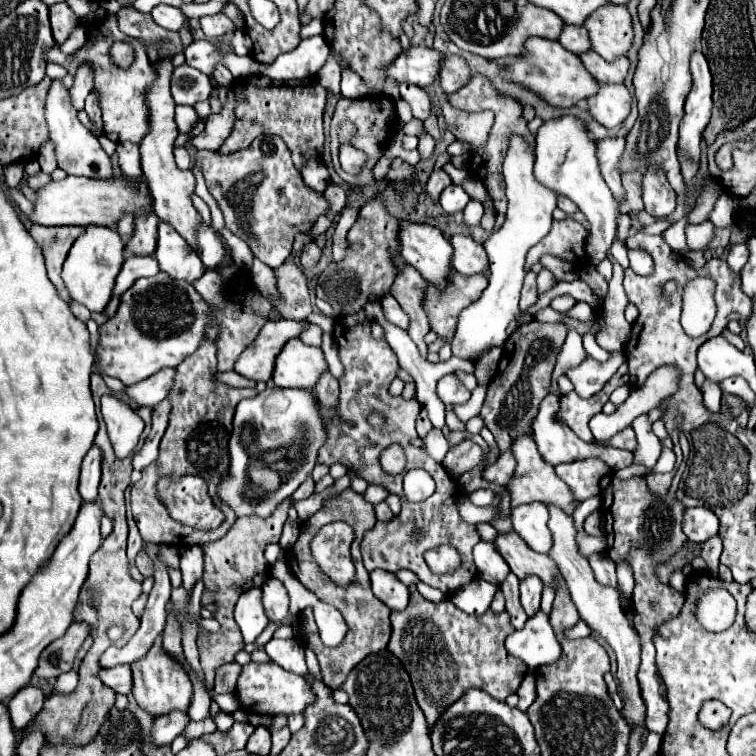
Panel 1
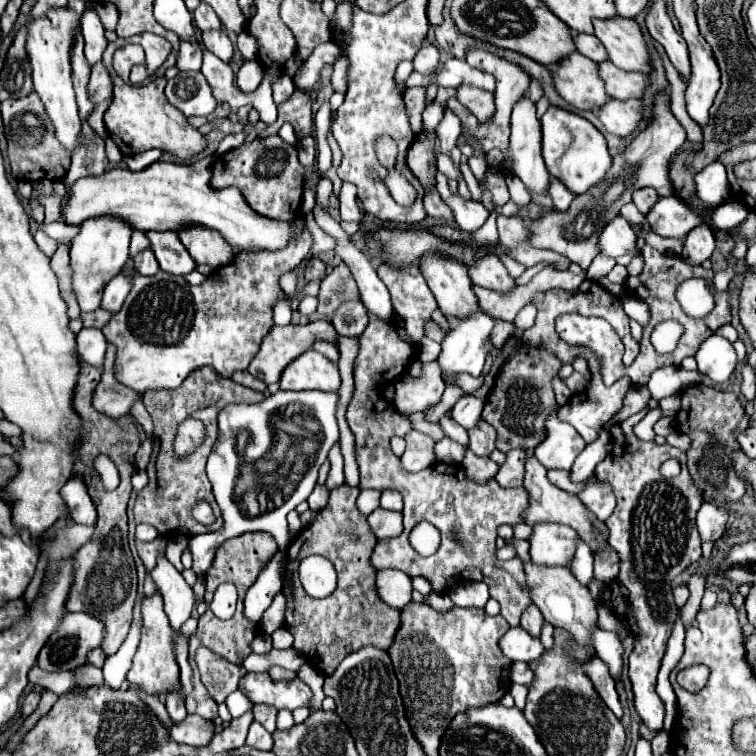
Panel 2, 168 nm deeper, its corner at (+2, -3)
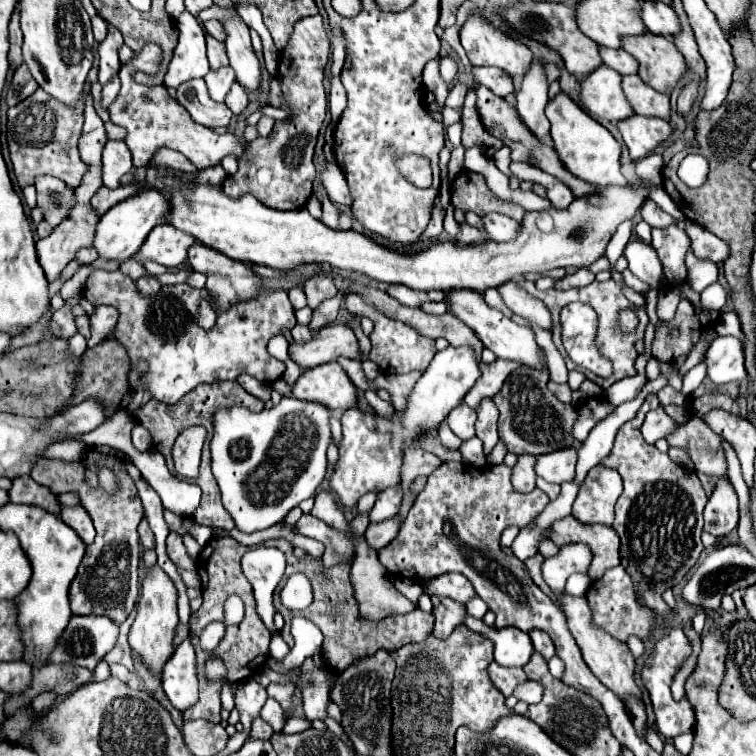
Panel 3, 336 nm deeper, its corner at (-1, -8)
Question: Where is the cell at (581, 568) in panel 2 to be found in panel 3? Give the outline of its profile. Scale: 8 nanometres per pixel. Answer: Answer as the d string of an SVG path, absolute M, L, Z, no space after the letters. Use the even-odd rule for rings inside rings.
M575 574L575 576L569 576L565 592L571 596L585 596L585 592L589 590L589 584L591 584L591 578L587 574Z

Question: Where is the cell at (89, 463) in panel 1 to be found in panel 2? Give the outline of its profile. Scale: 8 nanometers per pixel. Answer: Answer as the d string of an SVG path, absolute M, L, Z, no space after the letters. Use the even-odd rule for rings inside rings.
M72 477L62 489L60 495L64 499L64 505L68 509L68 515L74 523L82 523L82 525L94 525L96 523L96 507L86 491L86 487L82 485L82 479Z

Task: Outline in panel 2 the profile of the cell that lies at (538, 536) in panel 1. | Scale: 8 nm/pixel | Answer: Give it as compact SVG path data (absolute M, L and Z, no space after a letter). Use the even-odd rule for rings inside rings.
M540 523L530 537L530 555L536 565L566 565L576 551L580 537L566 525Z

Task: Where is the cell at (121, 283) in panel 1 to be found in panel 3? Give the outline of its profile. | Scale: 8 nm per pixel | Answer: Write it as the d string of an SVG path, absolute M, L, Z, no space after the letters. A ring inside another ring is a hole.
M97 306L95 308L95 314L91 316L93 336L87 340L87 346L93 348L103 338L107 338L111 334L111 330L113 330L113 324L117 324L117 318L119 318L117 308L113 308L113 306Z

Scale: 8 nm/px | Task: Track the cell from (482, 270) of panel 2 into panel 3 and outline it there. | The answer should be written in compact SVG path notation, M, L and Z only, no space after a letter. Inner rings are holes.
M509 280L501 286L497 286L503 302L519 316L539 324L541 328L549 330L551 328L551 314L549 310L545 308L545 304L541 300L537 300L535 296L529 296L529 292L525 292L525 288L515 282L515 280Z

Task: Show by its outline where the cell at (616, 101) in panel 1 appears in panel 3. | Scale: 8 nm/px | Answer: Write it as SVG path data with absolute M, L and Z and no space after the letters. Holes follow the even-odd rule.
M633 114L625 120L619 120L617 128L629 148L631 160L641 160L643 156L651 154L657 144L665 142L671 136L669 122L653 116Z

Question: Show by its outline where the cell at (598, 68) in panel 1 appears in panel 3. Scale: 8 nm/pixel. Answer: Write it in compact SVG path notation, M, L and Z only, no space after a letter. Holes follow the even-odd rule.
M623 76L621 88L635 110L635 114L641 116L657 116L663 120L669 120L669 96L661 94L649 84L645 84L639 76Z

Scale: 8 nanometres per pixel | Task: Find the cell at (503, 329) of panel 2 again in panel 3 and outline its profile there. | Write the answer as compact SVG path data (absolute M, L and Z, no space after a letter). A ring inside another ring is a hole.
M467 290L449 292L447 294L447 306L449 306L449 312L453 316L457 316L461 322L465 322L477 334L477 338L483 342L483 346L489 348L491 352L495 352L497 358L517 360L517 362L521 362L523 366L529 366L529 368L543 368L545 366L545 360L539 356L539 346L535 342L533 332L525 326L515 324L511 318L503 316L499 310L487 306L481 294L467 292Z

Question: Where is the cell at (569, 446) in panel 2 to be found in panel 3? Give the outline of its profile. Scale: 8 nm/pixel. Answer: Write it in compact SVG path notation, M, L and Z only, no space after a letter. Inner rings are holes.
M565 448L537 456L535 472L547 482L563 484L575 478L575 464L577 464L577 450Z

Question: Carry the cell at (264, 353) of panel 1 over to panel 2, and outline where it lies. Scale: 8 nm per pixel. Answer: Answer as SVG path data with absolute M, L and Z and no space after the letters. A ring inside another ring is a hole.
M316 319L316 321L310 321L308 325L286 325L286 327L276 327L276 325L274 325L274 327L270 329L270 333L264 337L262 347L260 347L256 359L250 363L248 371L250 371L256 379L264 381L266 385L278 383L282 371L284 371L298 355L302 355L304 351L312 349L314 341L328 341L328 343L332 343L332 345L338 343L338 333L336 333L336 329L332 327L330 321L326 321L326 319Z

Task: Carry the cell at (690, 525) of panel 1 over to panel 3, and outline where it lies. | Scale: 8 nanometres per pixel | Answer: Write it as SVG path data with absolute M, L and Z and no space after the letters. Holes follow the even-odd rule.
M727 478L719 480L717 488L713 490L707 506L705 506L705 530L713 536L727 536L739 520L739 504L737 494Z

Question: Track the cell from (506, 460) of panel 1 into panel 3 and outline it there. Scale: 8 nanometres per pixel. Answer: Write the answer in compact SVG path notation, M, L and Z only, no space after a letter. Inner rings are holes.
M519 456L517 464L513 466L513 472L511 472L511 484L517 492L531 492L535 488L535 456Z

